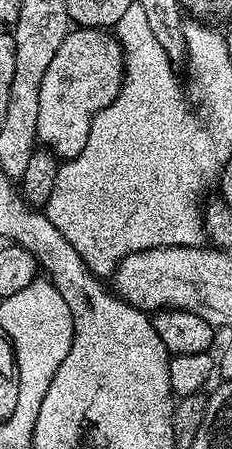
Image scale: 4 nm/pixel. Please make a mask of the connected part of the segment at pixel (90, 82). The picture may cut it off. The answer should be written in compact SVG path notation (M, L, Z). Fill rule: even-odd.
M75 27L70 31L52 57L44 82L40 82L40 114L36 114L38 144L62 160L80 154L88 141L93 119L122 89L123 71L124 53L113 35L96 28Z

